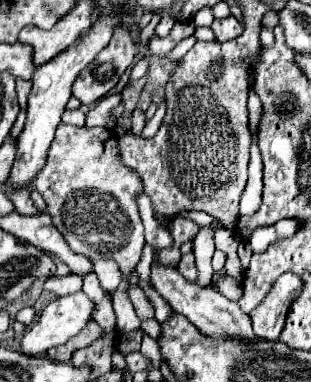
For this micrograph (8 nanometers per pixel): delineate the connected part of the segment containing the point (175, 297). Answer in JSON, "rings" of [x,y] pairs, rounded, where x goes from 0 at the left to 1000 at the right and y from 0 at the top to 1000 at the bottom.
{"rings":[[[502,678],[489,688],[489,746],[547,793],[547,804],[566,809],[566,819],[592,819],[592,830],[611,846],[624,846],[643,866],[656,866],[656,877],[714,882],[714,872],[720,877],[733,872],[733,877],[759,877],[759,882],[778,882],[778,887],[823,882],[817,866],[810,866],[810,843],[801,825],[778,814],[759,791],[733,788],[695,757],[643,751],[637,741],[598,736],[566,704],[521,699],[521,694],[502,688]]]}

